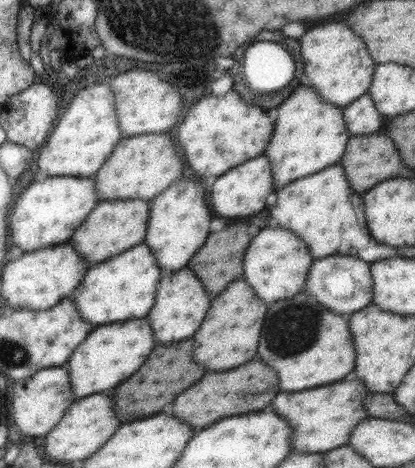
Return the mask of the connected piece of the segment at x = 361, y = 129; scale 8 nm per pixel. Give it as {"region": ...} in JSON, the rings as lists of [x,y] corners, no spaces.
{"region":[[[364,94],[343,107],[343,118],[351,135],[361,136],[377,133],[384,127],[384,116],[377,110],[373,98]]]}

